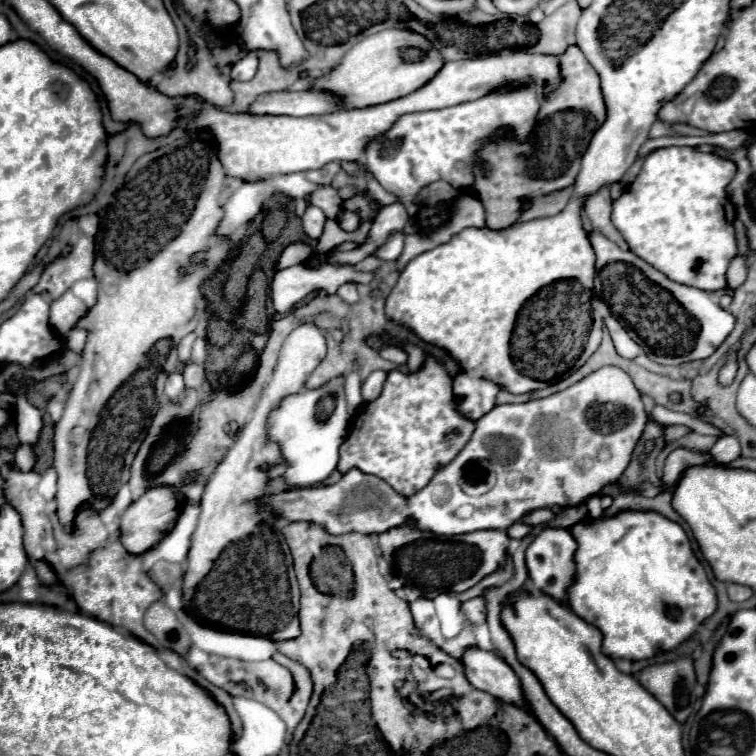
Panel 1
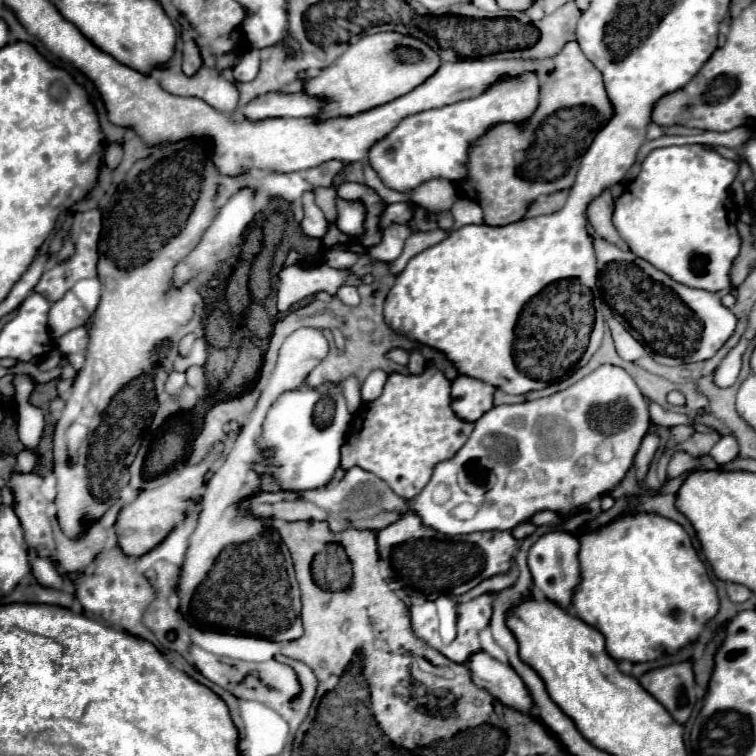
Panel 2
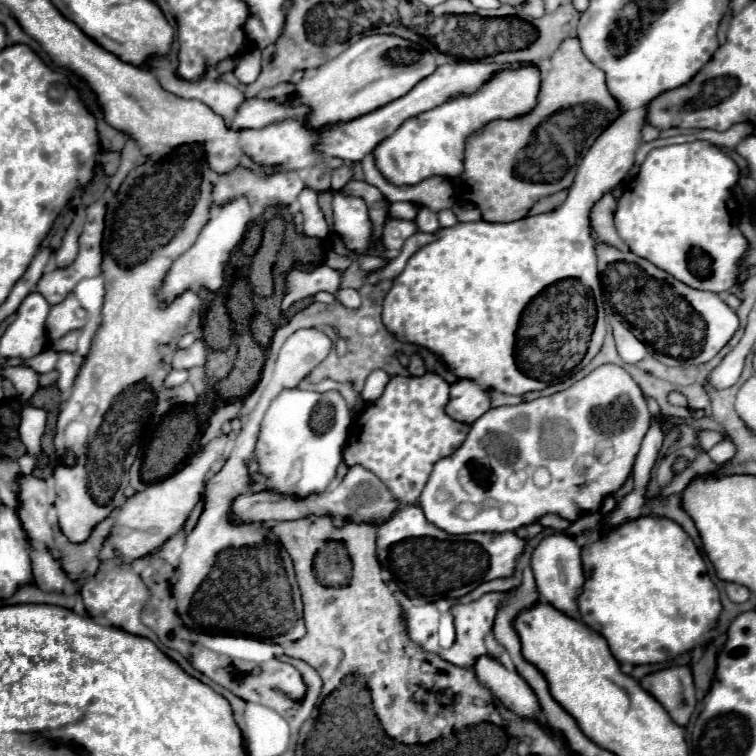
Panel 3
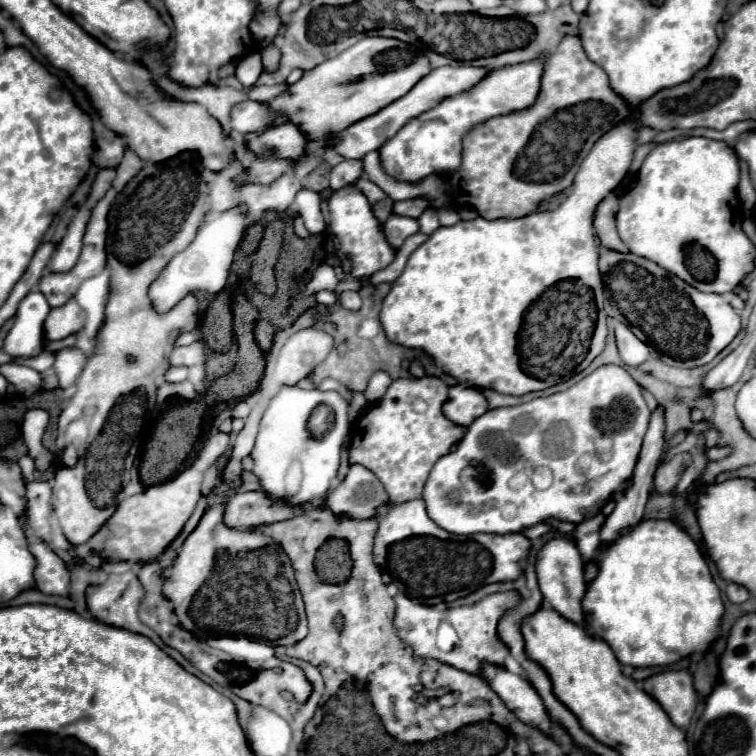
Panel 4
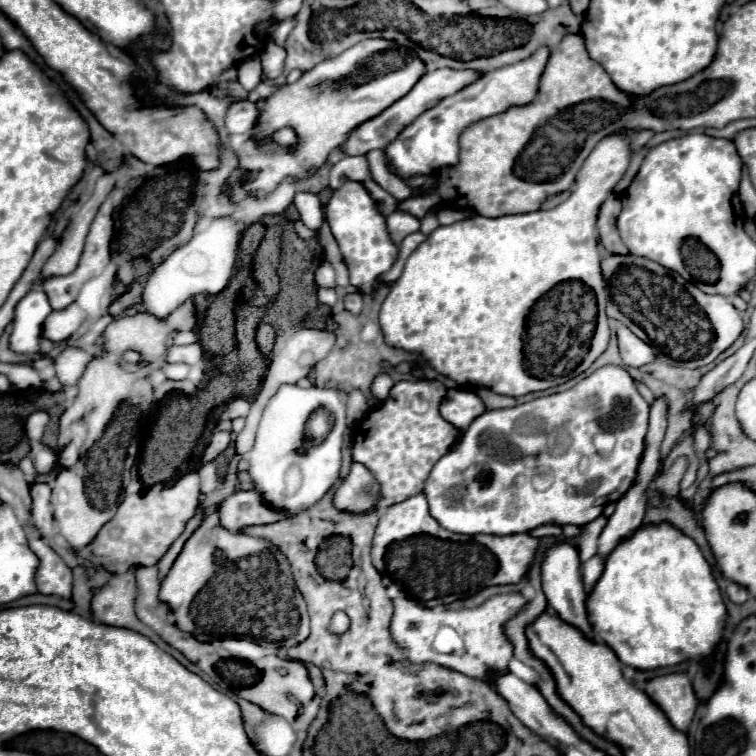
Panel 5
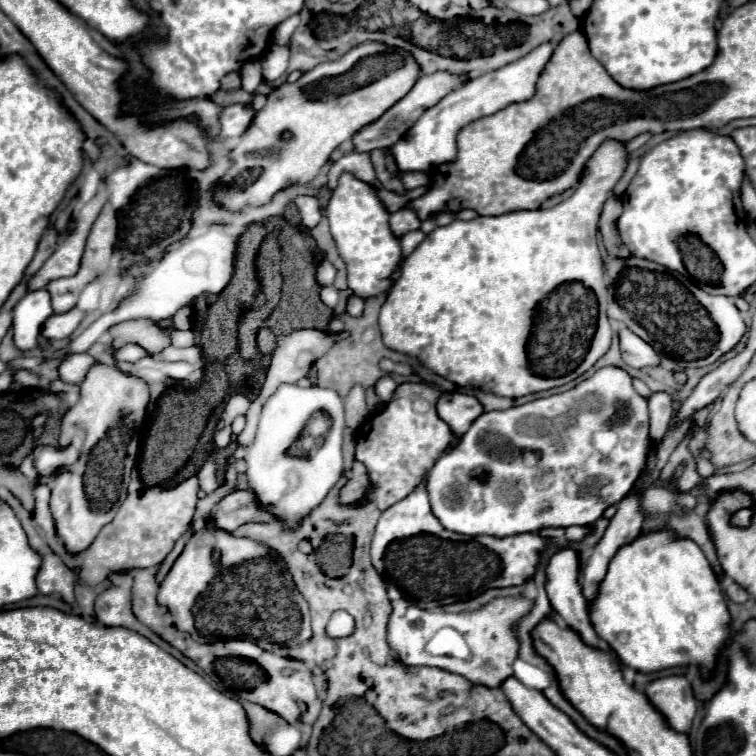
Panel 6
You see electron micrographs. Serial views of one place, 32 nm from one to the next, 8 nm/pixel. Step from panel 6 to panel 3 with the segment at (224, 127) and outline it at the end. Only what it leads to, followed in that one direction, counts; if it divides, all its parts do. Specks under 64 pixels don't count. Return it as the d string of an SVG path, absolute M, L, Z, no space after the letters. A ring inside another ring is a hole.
M248 98L244 100L232 118L232 128L244 130L244 128L264 128L264 124L272 124L278 120L286 120L288 116L304 116L308 108L304 104L278 104L276 100L256 100Z

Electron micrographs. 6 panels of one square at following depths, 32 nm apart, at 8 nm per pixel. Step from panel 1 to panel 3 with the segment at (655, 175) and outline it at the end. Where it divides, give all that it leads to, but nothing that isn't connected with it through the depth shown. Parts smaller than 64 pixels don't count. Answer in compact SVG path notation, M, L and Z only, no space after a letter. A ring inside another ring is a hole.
M696 140L696 142L654 148L646 156L646 162L640 166L640 172L634 178L634 182L628 184L626 192L618 200L618 210L614 214L616 230L620 232L620 238L628 244L630 252L654 262L658 268L664 268L668 274L676 276L680 282L698 290L706 290L706 292L716 292L716 294L728 292L730 288L738 284L742 262L750 246L746 236L738 228L740 206L734 196L734 186L738 178L740 178L738 164L718 144ZM692 246L698 246L712 256L714 264L712 264L710 278L698 280L688 272L686 254Z

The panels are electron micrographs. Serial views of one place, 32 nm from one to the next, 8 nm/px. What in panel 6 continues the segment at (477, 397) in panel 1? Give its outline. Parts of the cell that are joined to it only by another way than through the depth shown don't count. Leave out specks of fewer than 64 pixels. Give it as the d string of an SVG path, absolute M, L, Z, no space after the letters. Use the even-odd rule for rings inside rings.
M445 392L437 402L438 416L452 428L454 438L462 438L470 424L484 412L482 404L468 394Z

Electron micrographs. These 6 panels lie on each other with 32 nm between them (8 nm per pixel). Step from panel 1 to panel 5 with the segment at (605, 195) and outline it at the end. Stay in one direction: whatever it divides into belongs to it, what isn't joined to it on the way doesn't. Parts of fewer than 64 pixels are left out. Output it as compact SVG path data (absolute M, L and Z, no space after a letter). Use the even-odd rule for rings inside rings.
M610 194L598 214L598 232L600 232L604 248L610 254L628 254L628 248L624 246L624 242L620 240L618 230L616 230L616 218L620 212L622 212L622 204L620 204L618 196Z

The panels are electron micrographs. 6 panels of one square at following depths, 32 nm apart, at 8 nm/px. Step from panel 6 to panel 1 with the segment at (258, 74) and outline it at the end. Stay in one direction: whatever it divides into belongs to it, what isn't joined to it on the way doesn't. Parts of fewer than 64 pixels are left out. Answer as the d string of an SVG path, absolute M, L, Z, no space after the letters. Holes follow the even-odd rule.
M248 52L240 62L232 66L232 78L234 80L247 81L254 77L258 67L258 52Z

